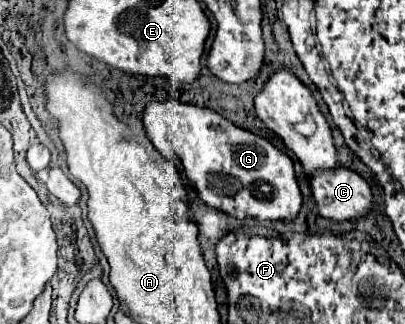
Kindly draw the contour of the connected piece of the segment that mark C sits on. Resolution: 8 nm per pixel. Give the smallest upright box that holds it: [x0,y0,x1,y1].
[311,166,373,222]

